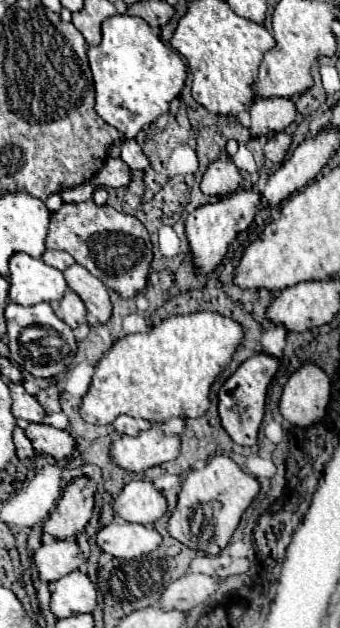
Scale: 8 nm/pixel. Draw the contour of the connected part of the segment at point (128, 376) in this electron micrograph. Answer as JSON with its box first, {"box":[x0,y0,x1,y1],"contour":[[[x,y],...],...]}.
{"box":[80,312,242,426],"contour":[[[214,312],[174,316],[148,334],[124,336],[96,364],[90,390],[80,404],[80,416],[98,426],[112,424],[120,414],[152,424],[170,416],[200,418],[210,406],[210,384],[232,360],[240,342],[242,326]]]}

